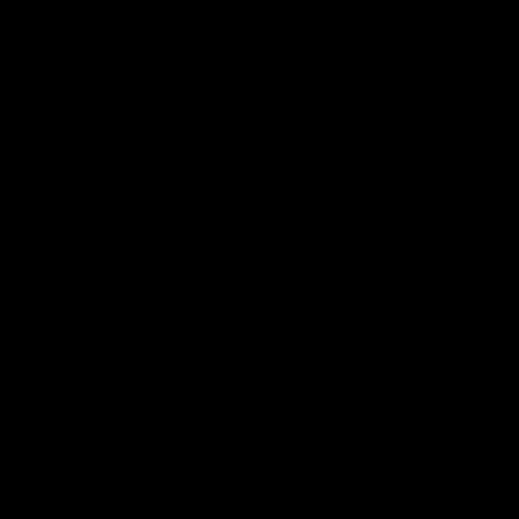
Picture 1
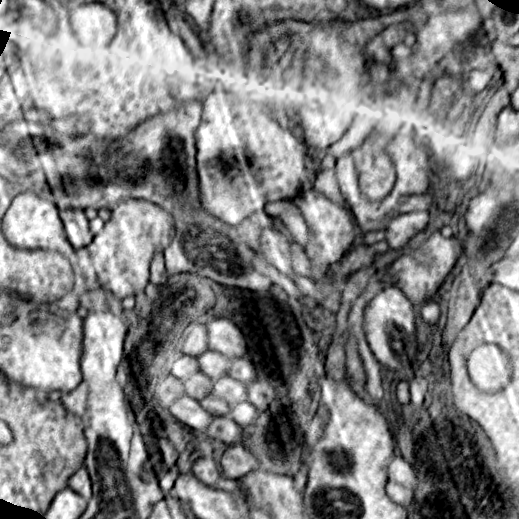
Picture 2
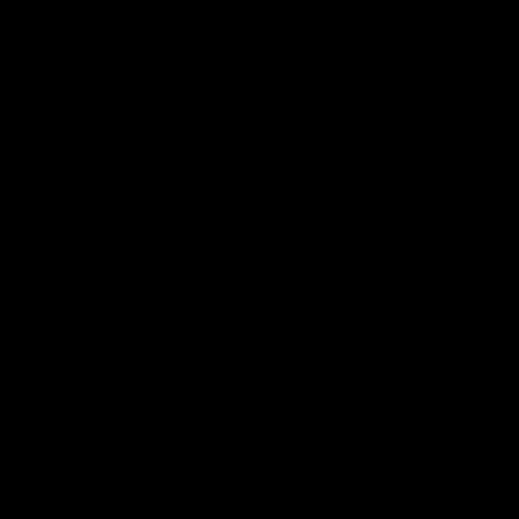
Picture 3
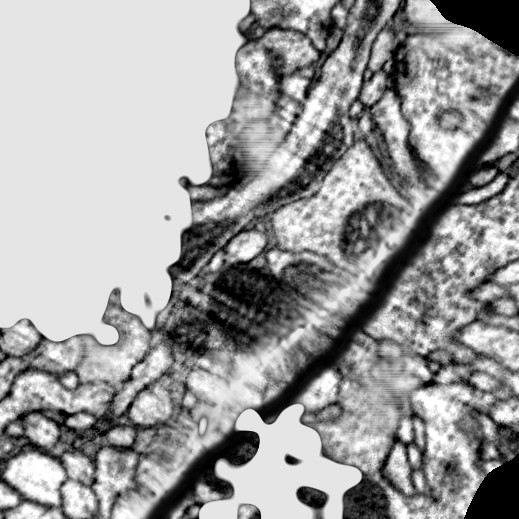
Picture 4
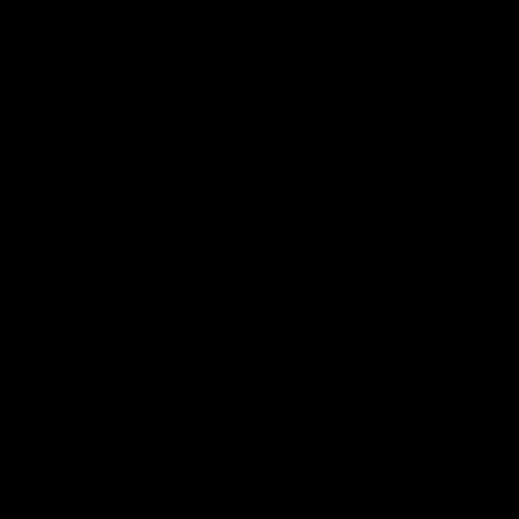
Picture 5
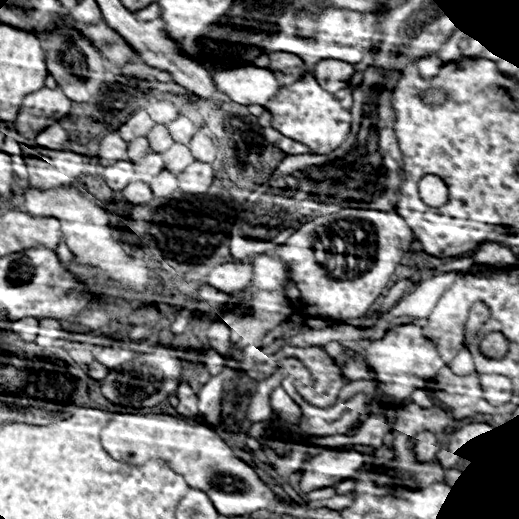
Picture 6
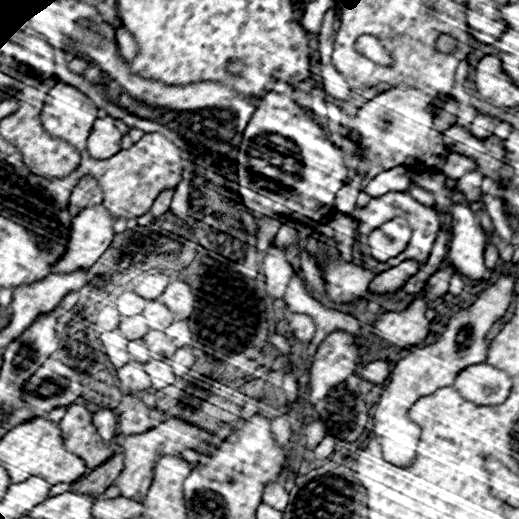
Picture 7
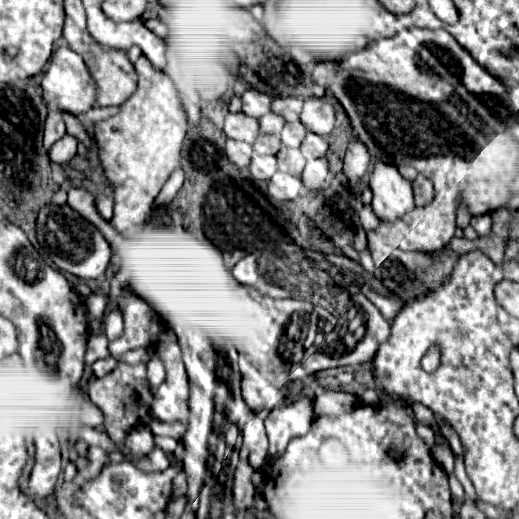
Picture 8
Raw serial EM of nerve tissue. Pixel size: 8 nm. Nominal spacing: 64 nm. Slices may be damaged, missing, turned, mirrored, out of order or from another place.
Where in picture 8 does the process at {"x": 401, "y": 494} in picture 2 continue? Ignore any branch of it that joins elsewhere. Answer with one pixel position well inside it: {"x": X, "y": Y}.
{"x": 56, "y": 128}

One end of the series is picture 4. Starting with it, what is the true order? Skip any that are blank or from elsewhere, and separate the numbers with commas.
4, 8, 6, 7, 2

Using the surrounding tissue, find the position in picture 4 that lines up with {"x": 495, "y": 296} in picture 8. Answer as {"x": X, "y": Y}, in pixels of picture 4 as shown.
{"x": 446, "y": 329}

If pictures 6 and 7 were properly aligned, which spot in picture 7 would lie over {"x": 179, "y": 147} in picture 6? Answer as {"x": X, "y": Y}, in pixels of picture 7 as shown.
{"x": 142, "y": 305}

